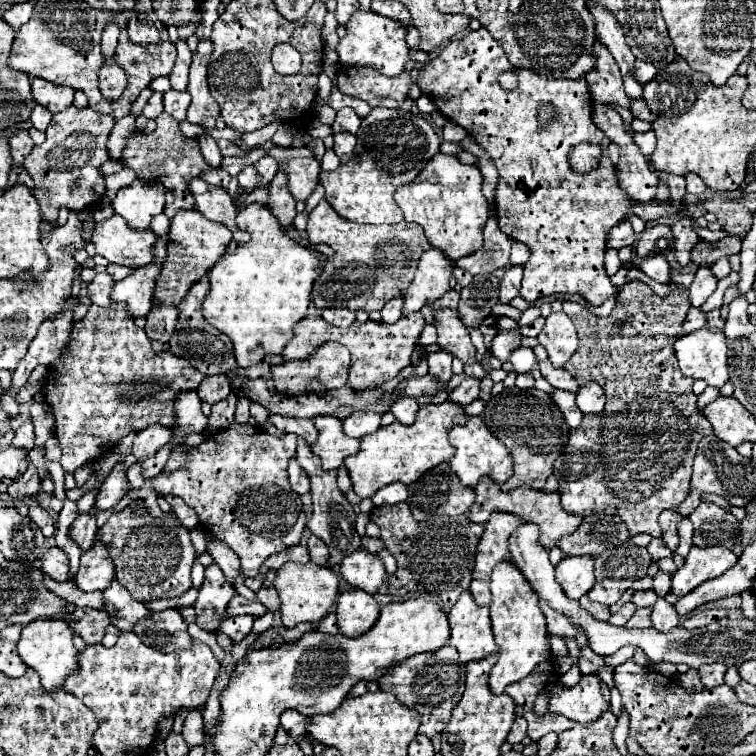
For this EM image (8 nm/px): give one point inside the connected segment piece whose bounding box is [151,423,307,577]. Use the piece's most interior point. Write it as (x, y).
(247, 502)

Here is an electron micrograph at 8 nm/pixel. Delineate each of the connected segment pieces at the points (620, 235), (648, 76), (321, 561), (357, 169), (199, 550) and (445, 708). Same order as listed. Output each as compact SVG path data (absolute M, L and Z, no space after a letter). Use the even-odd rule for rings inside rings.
M623 221L619 227L613 227L613 231L607 235L607 247L609 249L621 249L621 247L631 247L635 243L635 233L629 221Z
M635 61L635 65L633 65L633 77L635 77L635 81L637 83L641 83L641 85L645 85L645 83L649 83L653 77L655 77L655 73L657 73L657 69L651 65L651 63L647 63L647 61Z
M311 537L311 539L307 541L307 551L309 551L309 557L311 557L313 563L317 563L317 565L327 565L329 551L327 551L325 545L321 543L321 539Z
M373 109L363 121L357 131L357 145L355 155L349 163L339 165L335 171L321 171L321 185L325 187L327 201L333 209L345 217L347 221L355 223L401 223L403 211L393 201L393 193L401 187L411 183L419 171L427 165L427 161L439 151L439 137L425 117L415 115L405 109Z
M195 527L191 529L190 535L197 556L203 554L206 551L206 532L198 527Z
M445 645L439 651L421 653L421 655L415 655L415 657L409 657L405 661L397 663L393 669L389 669L379 679L379 687L381 687L381 691L393 693L405 707L415 709L421 715L419 733L423 733L427 737L435 737L449 723L451 711L465 691L465 665L459 663L457 649ZM417 675L419 675L419 679L423 679L421 683L417 683Z

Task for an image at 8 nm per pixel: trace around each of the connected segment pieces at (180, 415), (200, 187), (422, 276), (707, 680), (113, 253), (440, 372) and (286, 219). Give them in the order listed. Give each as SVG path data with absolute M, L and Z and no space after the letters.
M195 391L179 395L175 399L177 411L177 427L173 429L173 437L181 439L189 433L203 433L207 427L207 417L201 413L201 401L197 399Z
M195 177L189 181L189 191L195 197L195 207L197 211L201 211L209 221L221 223L227 229L231 229L233 233L237 233L239 229L235 227L235 203L231 199L231 195L221 189L221 187L213 187L209 183L205 183L203 179Z
M437 249L425 251L419 259L413 281L403 295L405 303L403 303L401 315L407 317L409 313L421 311L421 307L431 305L443 293L447 293L451 289L449 285L451 273L453 273L453 263L449 263L449 259L441 255L441 251Z
M711 663L711 665L705 665L699 669L701 673L701 681L705 687L717 687L717 685L723 685L723 675L725 675L727 667L723 663Z
M113 215L95 225L91 241L95 243L97 255L105 257L109 263L141 267L149 263L157 235L151 229L133 231L127 227L125 219Z
M431 353L429 355L429 375L441 383L447 383L453 377L451 361L453 361L453 355L449 353Z
M281 171L273 177L267 191L269 191L269 199L265 207L275 215L275 219L279 221L279 227L287 231L293 225L295 199L289 195L289 189L285 189L285 175L281 175Z

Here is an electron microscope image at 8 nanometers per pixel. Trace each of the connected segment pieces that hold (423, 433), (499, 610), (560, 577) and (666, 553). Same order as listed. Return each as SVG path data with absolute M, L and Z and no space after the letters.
M447 399L441 405L419 407L417 419L409 427L395 421L389 427L377 429L373 435L361 437L359 453L345 459L345 467L349 469L349 475L353 481L353 491L361 499L373 497L373 491L377 491L377 487L383 487L395 481L409 485L415 479L419 479L425 471L437 467L443 461L449 461L455 455L455 447L447 439L449 429L453 425L465 425L467 419L469 417L463 411L463 407Z
M503 561L495 565L491 575L491 623L493 623L493 635L495 645L499 647L499 659L491 669L489 675L489 687L495 695L501 695L507 685L525 679L529 673L535 671L539 663L545 663L551 655L551 647L547 643L547 627L545 617L539 609L539 597L533 593L529 583L523 579L523 575L513 567L511 561Z
M565 557L555 569L555 579L569 599L581 599L593 587L593 559Z
M653 539L653 541L647 545L647 549L649 549L653 561L663 559L663 557L671 557L671 555L673 555L673 553L665 547L665 543L661 543L661 539Z

